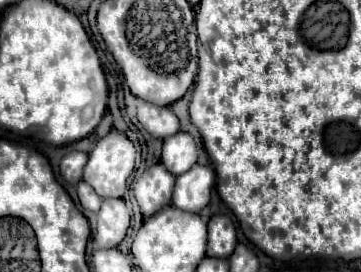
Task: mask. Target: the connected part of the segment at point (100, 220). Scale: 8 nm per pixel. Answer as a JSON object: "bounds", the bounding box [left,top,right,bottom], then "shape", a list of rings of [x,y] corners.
{"bounds":[80,199,131,249],"shape":[[[105,199],[99,211],[89,211],[81,203],[80,207],[86,218],[97,218],[97,233],[93,235],[93,241],[101,249],[117,247],[121,243],[131,219],[123,199]]]}

